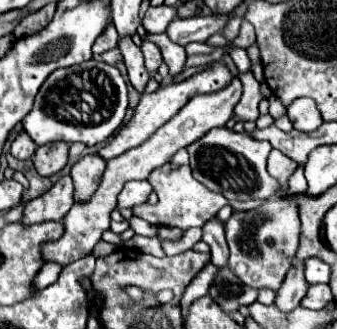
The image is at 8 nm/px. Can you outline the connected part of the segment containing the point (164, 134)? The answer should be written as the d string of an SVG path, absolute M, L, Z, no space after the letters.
M233 78L231 86L223 88L223 92L213 92L213 94L207 94L207 96L193 96L179 110L179 114L175 114L167 124L163 124L149 140L139 144L139 148L127 150L123 156L119 156L115 160L109 160L107 162L107 170L103 174L103 180L101 180L95 196L87 204L75 204L67 212L67 216L63 218L63 224L65 224L63 238L43 244L43 258L47 262L57 262L61 266L67 266L67 264L91 254L95 244L101 240L101 234L109 228L109 222L111 222L109 214L115 210L117 194L121 192L123 184L129 182L129 180L147 180L147 176L155 168L169 164L177 150L187 148L189 144L197 142L211 128L225 126L225 122L233 116L233 108L239 102L239 98L241 98L241 82L239 82L239 78Z

